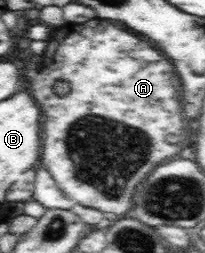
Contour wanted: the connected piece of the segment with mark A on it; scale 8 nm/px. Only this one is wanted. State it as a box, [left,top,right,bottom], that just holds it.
[29,19,184,216]

